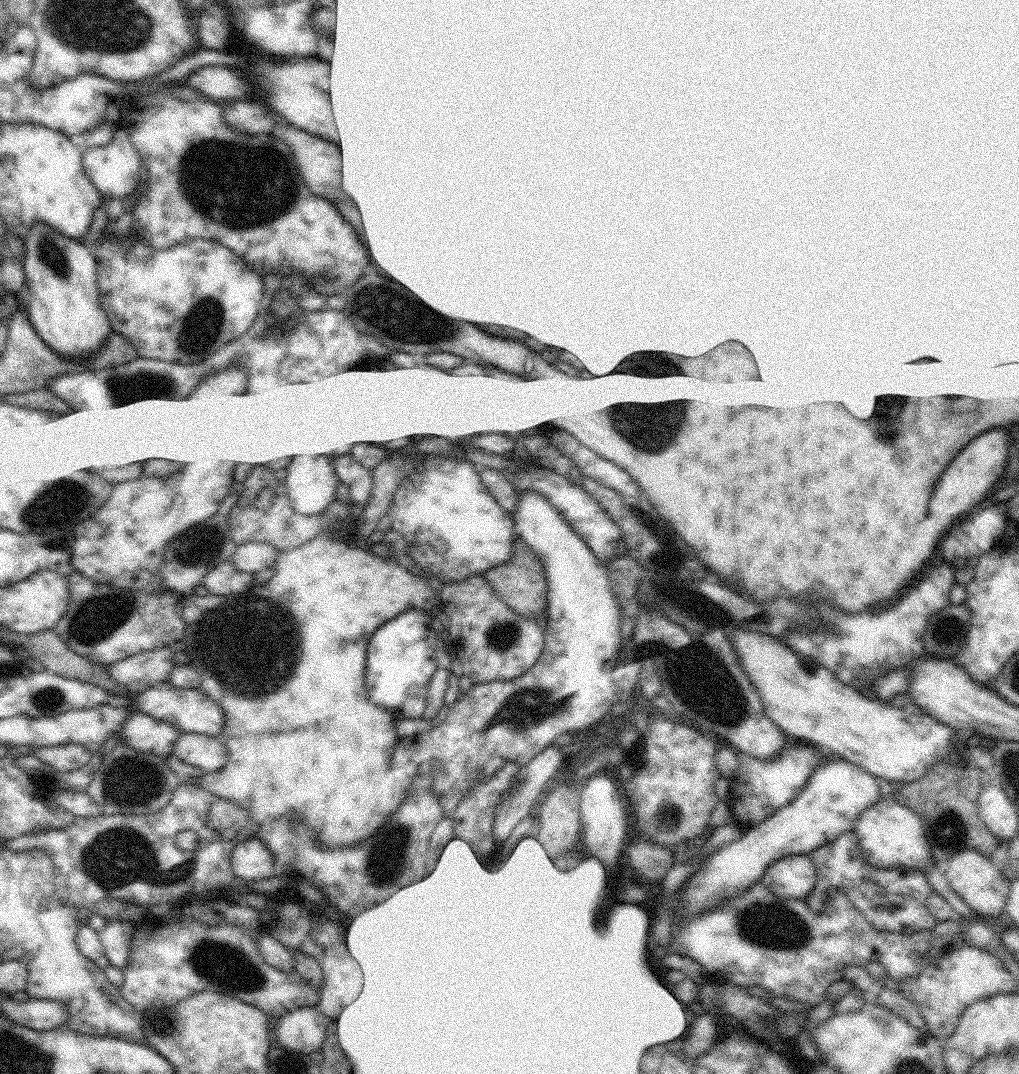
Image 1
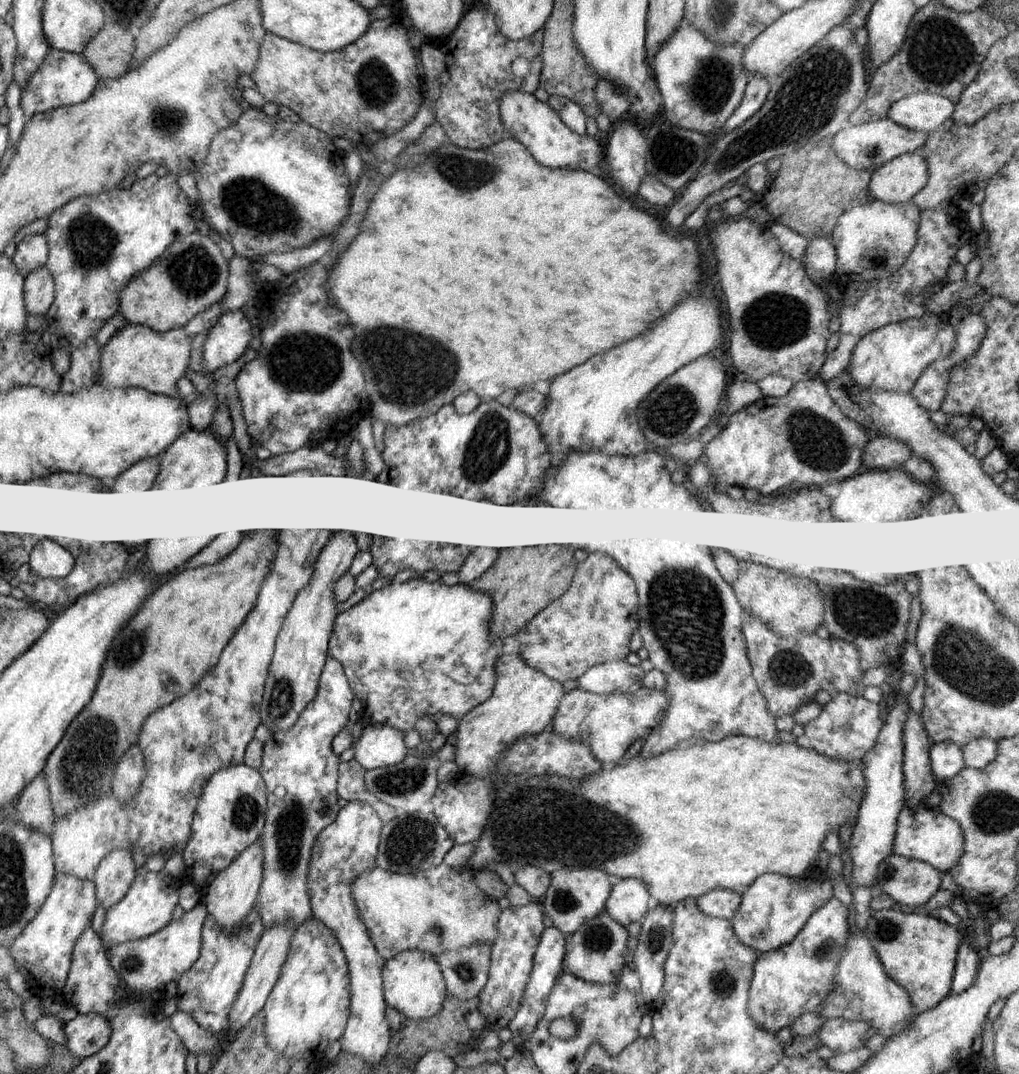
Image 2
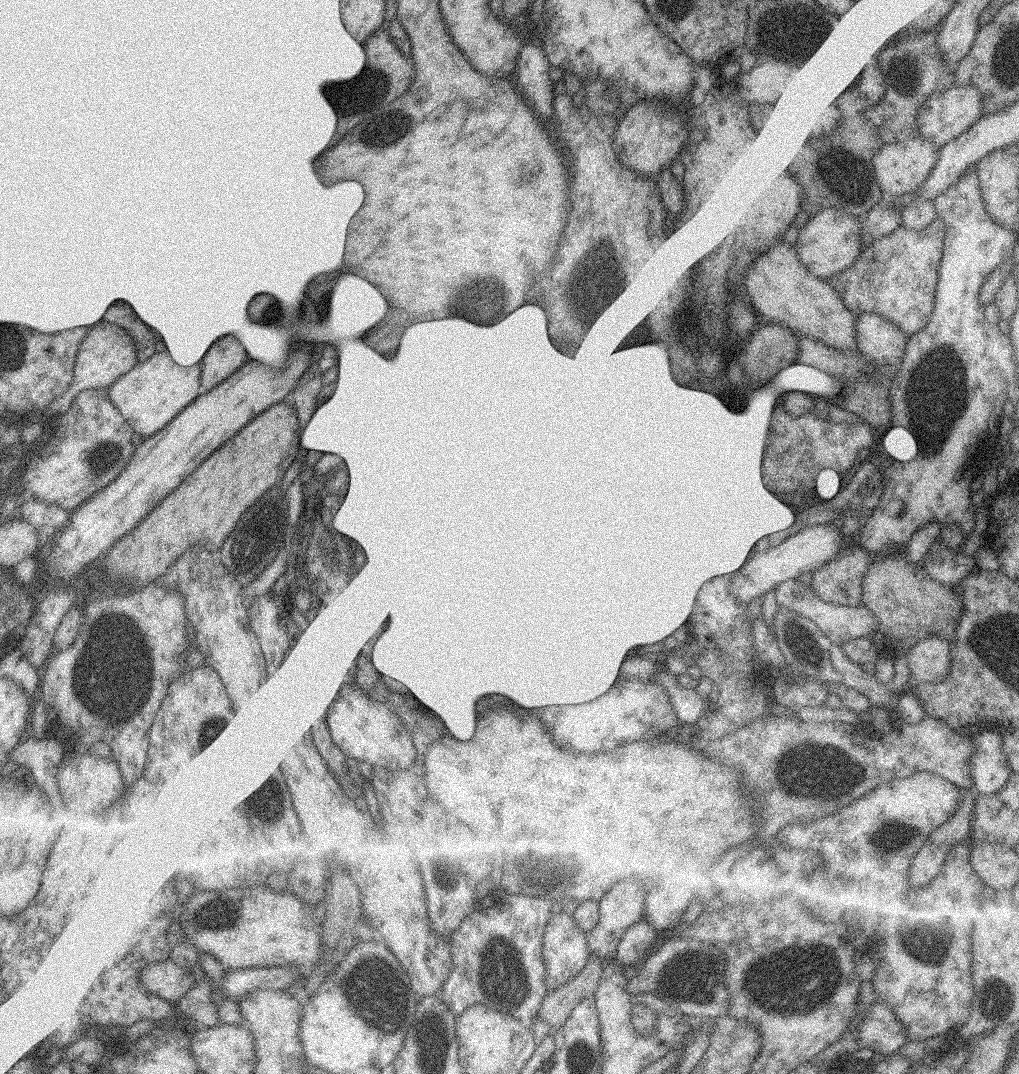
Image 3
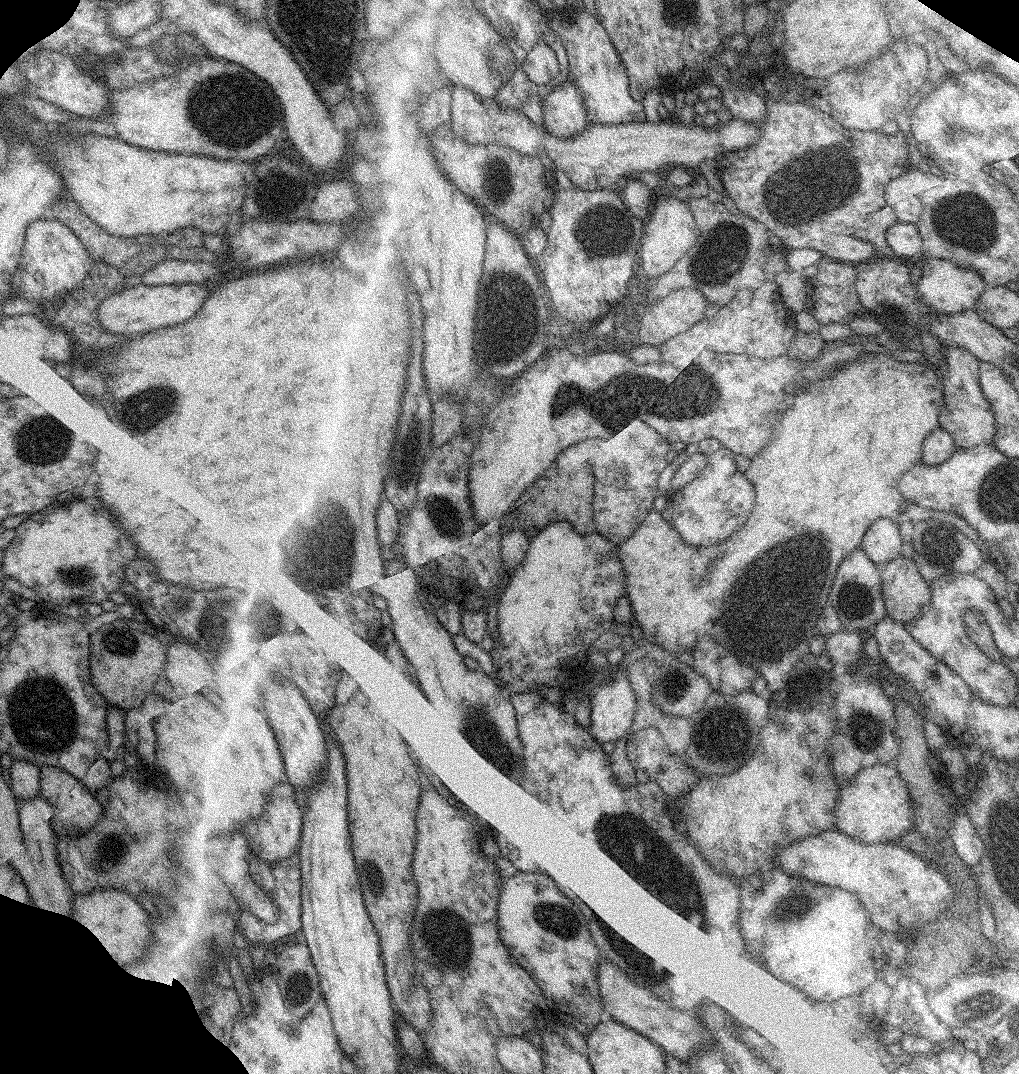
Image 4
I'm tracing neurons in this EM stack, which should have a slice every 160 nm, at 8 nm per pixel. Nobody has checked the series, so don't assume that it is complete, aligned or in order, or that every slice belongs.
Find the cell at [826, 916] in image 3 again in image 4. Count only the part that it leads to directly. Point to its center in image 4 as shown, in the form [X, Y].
[939, 446]

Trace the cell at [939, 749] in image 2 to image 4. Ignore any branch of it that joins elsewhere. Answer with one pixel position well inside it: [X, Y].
[904, 238]

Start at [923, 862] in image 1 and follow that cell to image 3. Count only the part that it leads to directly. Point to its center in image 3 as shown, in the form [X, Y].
[833, 242]

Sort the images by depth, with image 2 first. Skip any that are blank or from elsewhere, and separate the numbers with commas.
2, 4, 1, 3

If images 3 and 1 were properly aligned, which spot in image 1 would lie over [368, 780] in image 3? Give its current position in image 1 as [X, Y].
[269, 481]

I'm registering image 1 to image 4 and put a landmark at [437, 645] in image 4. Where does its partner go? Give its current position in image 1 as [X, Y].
[494, 360]

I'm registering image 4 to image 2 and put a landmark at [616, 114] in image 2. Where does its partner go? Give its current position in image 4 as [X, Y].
[200, 218]

